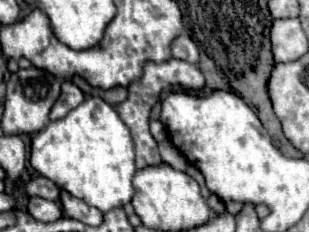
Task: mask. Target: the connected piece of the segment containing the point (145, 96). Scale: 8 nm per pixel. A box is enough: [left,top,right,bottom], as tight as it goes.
[116,58,204,168]

